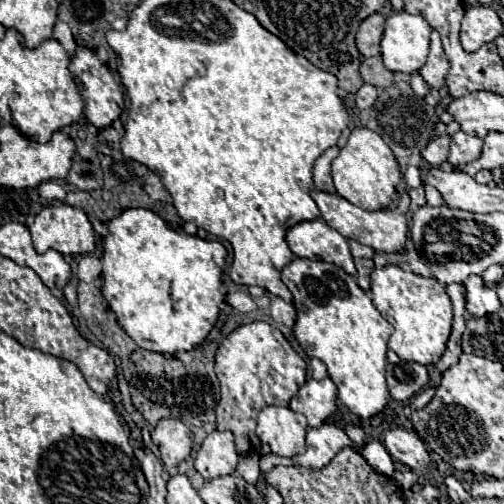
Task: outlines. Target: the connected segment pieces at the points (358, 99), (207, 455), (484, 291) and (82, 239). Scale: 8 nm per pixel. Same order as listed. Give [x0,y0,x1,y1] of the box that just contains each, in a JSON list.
[[355,85,377,109],[195,431,237,479],[463,275,501,319],[29,203,95,255]]

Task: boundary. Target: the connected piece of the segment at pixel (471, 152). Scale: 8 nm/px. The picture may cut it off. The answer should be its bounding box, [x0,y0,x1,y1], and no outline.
[449,131,483,169]

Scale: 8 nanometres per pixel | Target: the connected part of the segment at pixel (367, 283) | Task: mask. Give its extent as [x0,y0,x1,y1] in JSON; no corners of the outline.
[355,259,373,291]

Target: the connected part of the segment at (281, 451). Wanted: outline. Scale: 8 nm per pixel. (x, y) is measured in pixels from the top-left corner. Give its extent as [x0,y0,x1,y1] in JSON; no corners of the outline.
[255,405,307,457]

